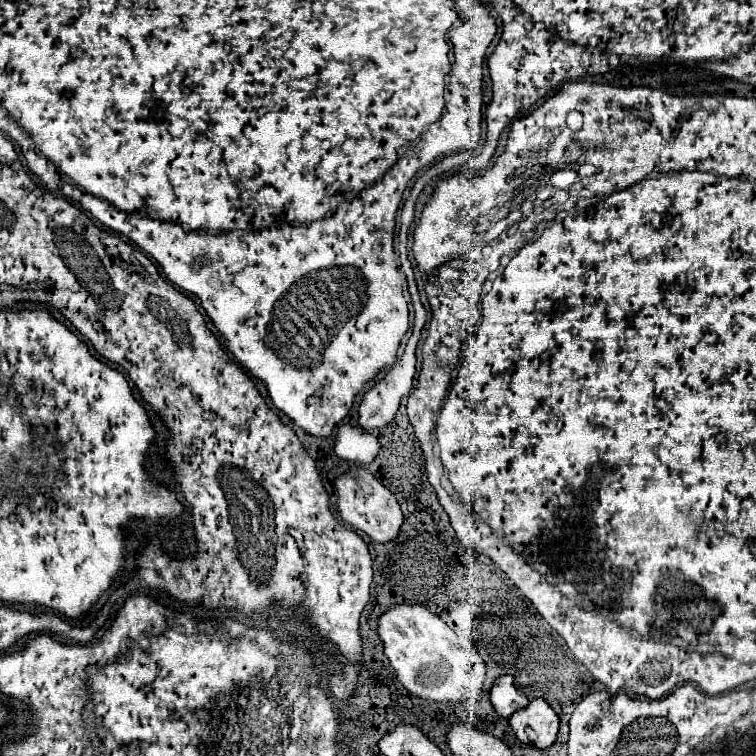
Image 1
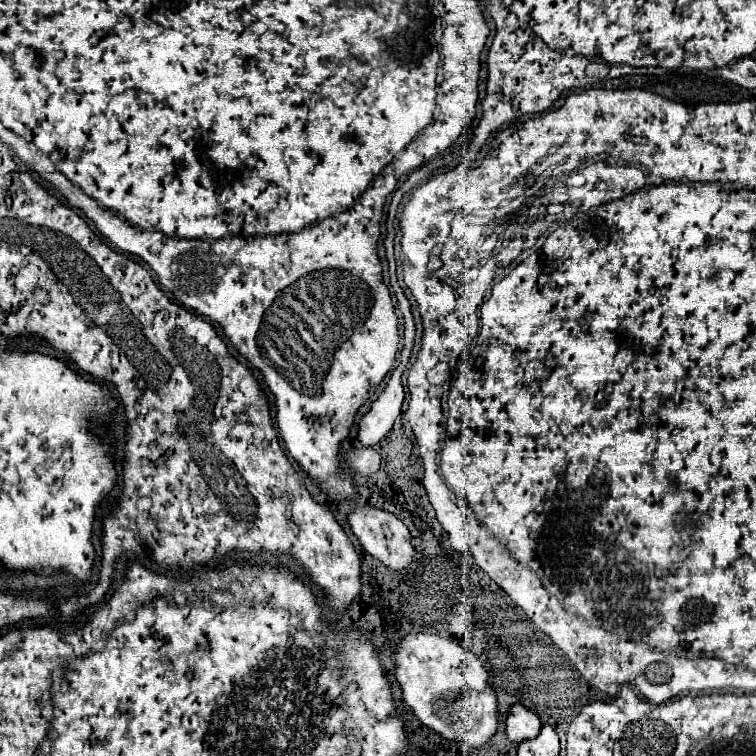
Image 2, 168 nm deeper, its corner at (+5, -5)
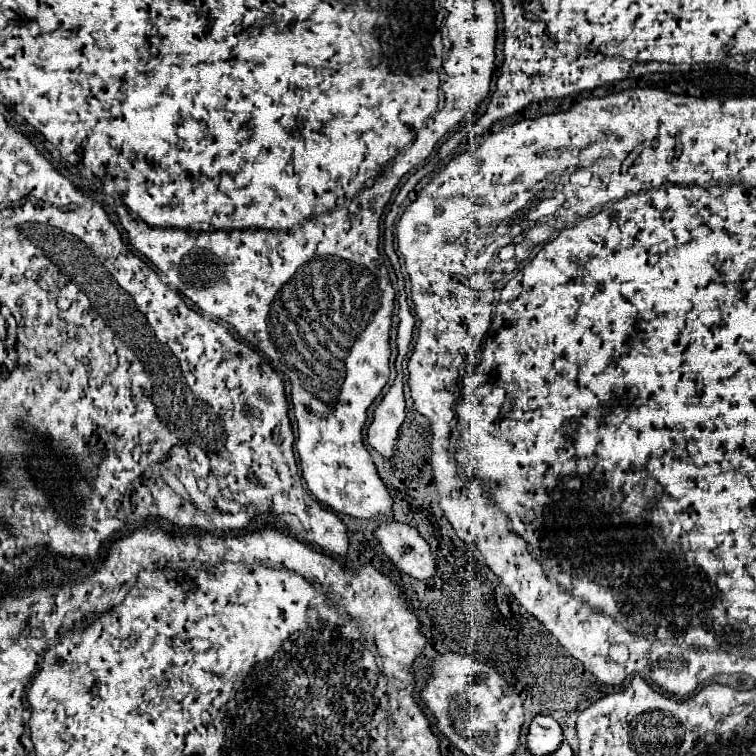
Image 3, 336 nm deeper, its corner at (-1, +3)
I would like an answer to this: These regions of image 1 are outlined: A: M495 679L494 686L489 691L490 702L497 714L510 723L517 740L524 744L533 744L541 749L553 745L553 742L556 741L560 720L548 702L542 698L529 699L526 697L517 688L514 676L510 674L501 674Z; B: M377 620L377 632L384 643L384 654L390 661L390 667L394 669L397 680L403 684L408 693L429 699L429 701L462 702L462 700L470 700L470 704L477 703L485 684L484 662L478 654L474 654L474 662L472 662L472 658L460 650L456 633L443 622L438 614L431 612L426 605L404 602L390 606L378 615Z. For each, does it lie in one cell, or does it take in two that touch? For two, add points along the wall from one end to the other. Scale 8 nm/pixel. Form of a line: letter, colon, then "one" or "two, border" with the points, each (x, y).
A: two, border (529, 699), (525, 705), (518, 708), (507, 719)
B: one

